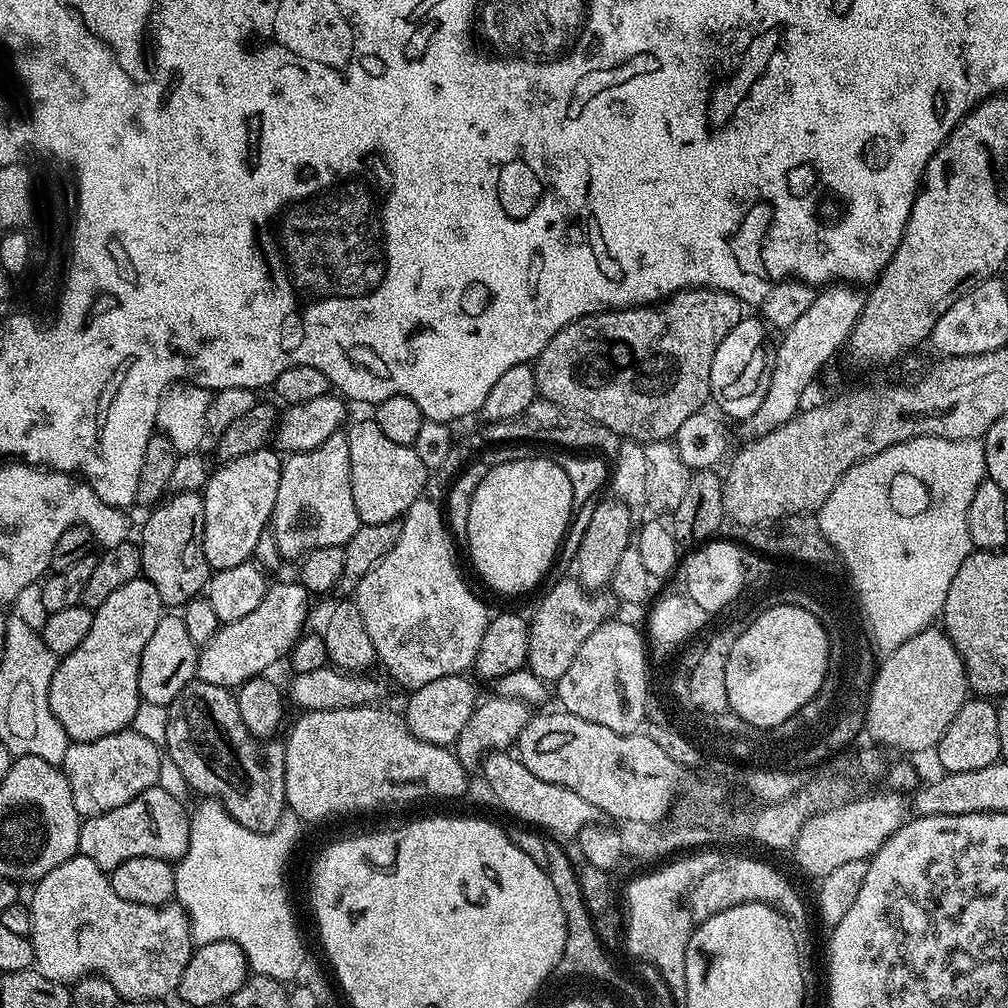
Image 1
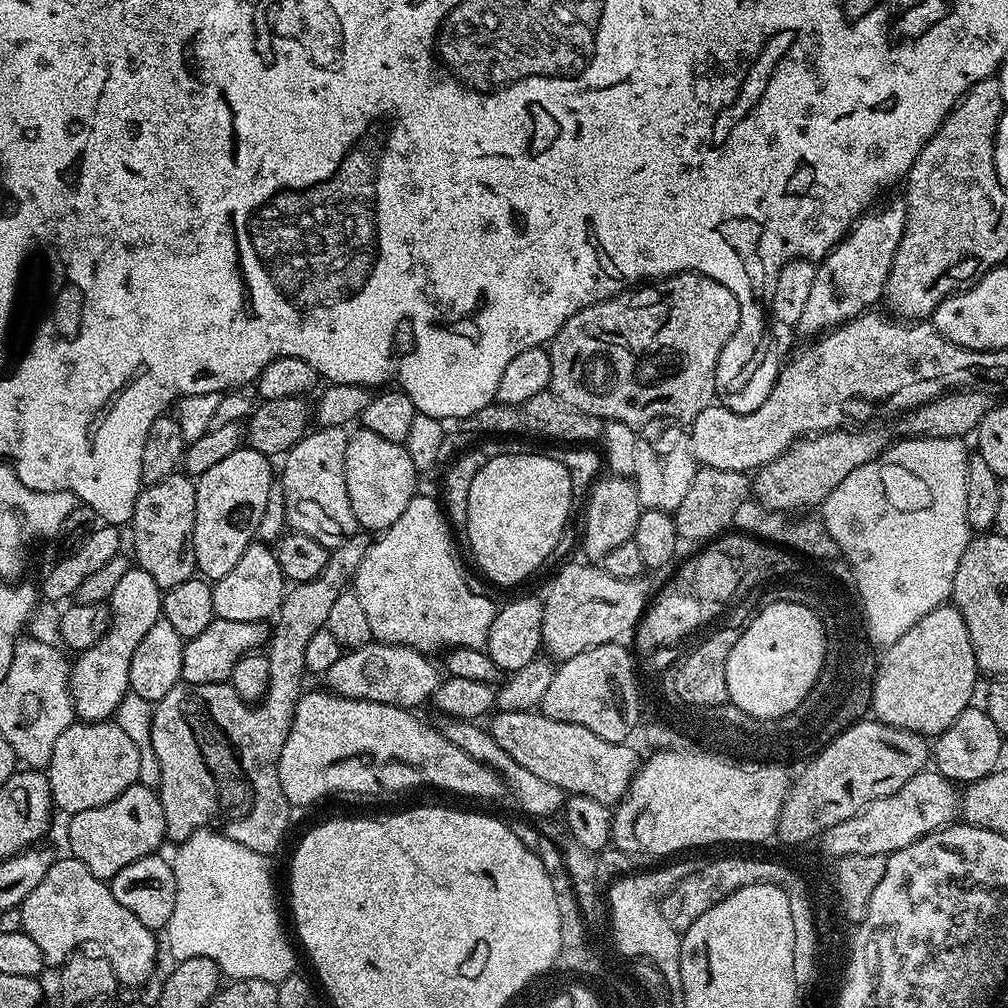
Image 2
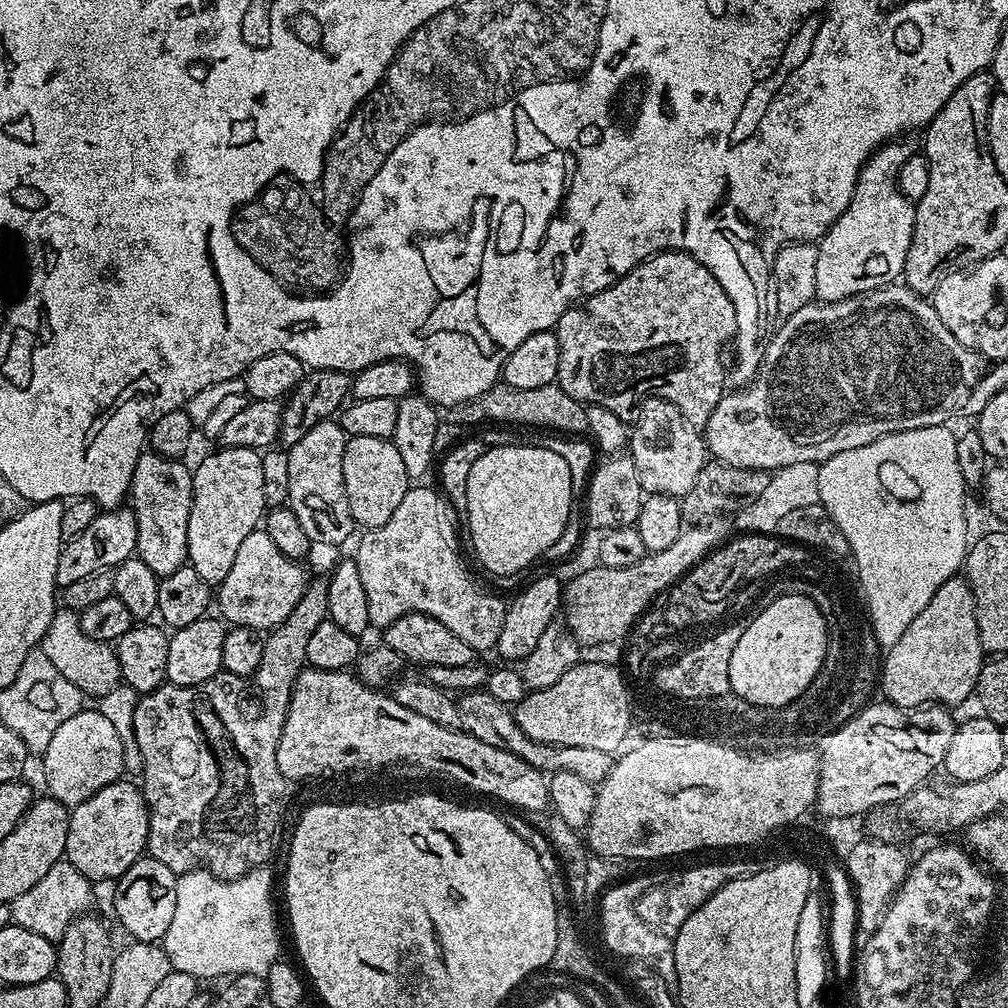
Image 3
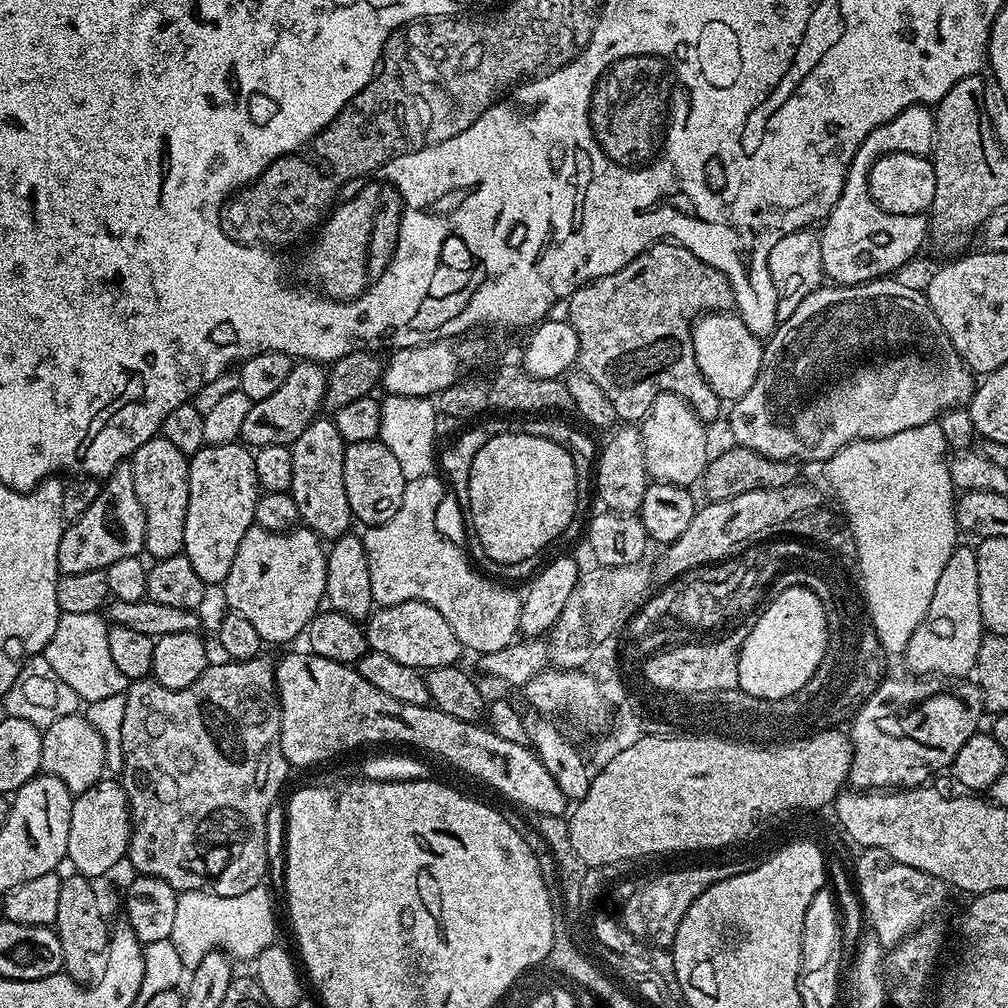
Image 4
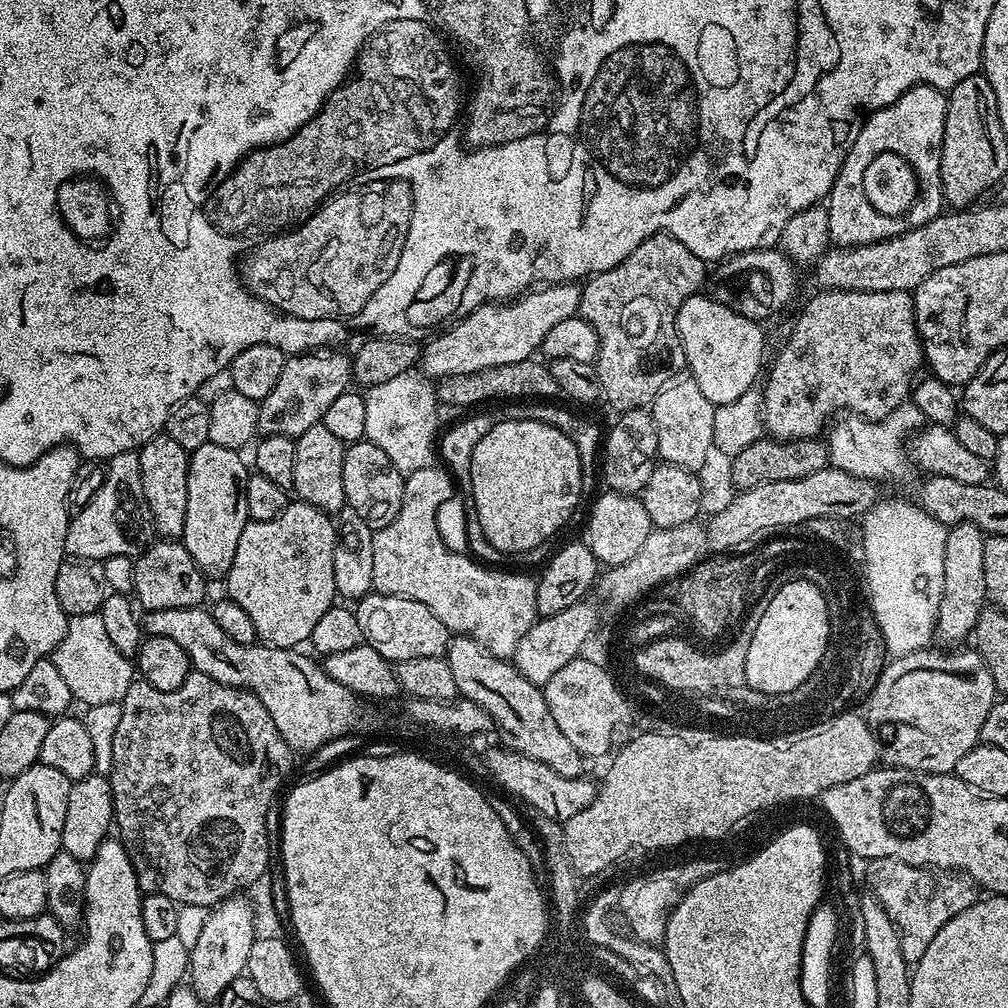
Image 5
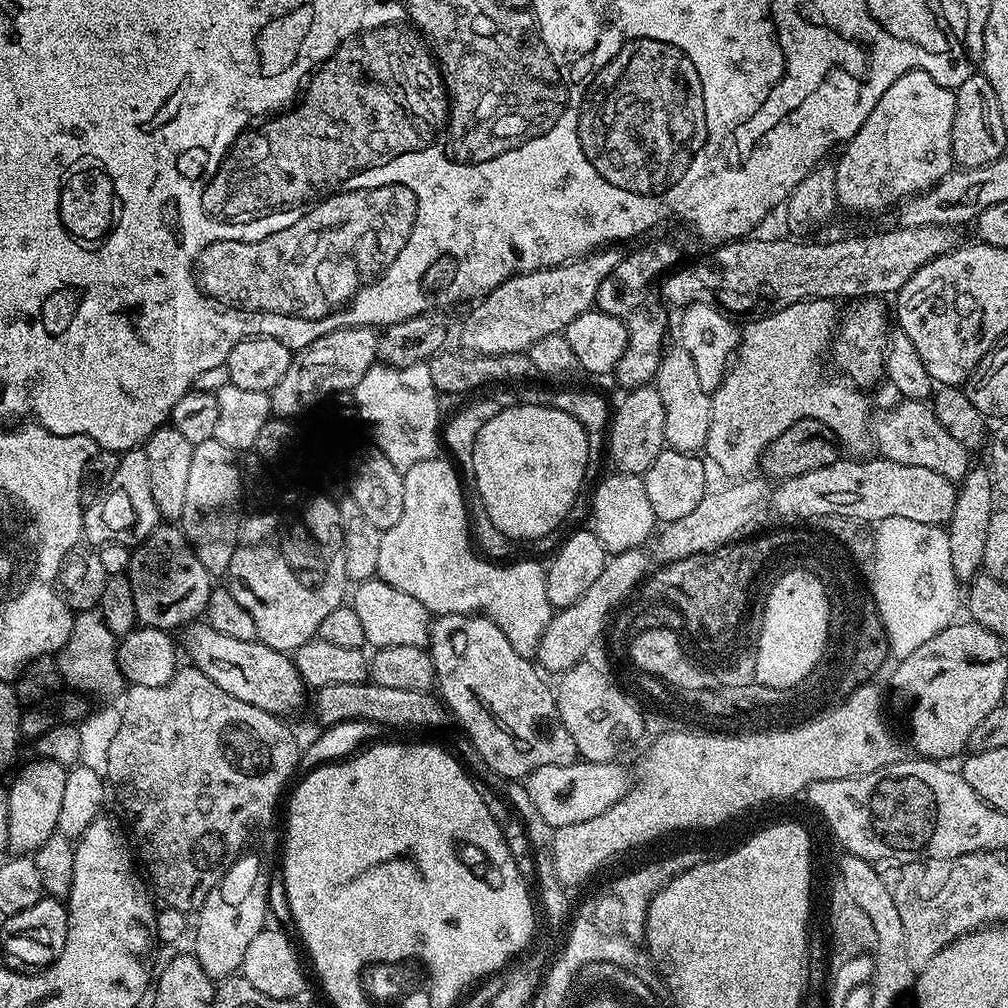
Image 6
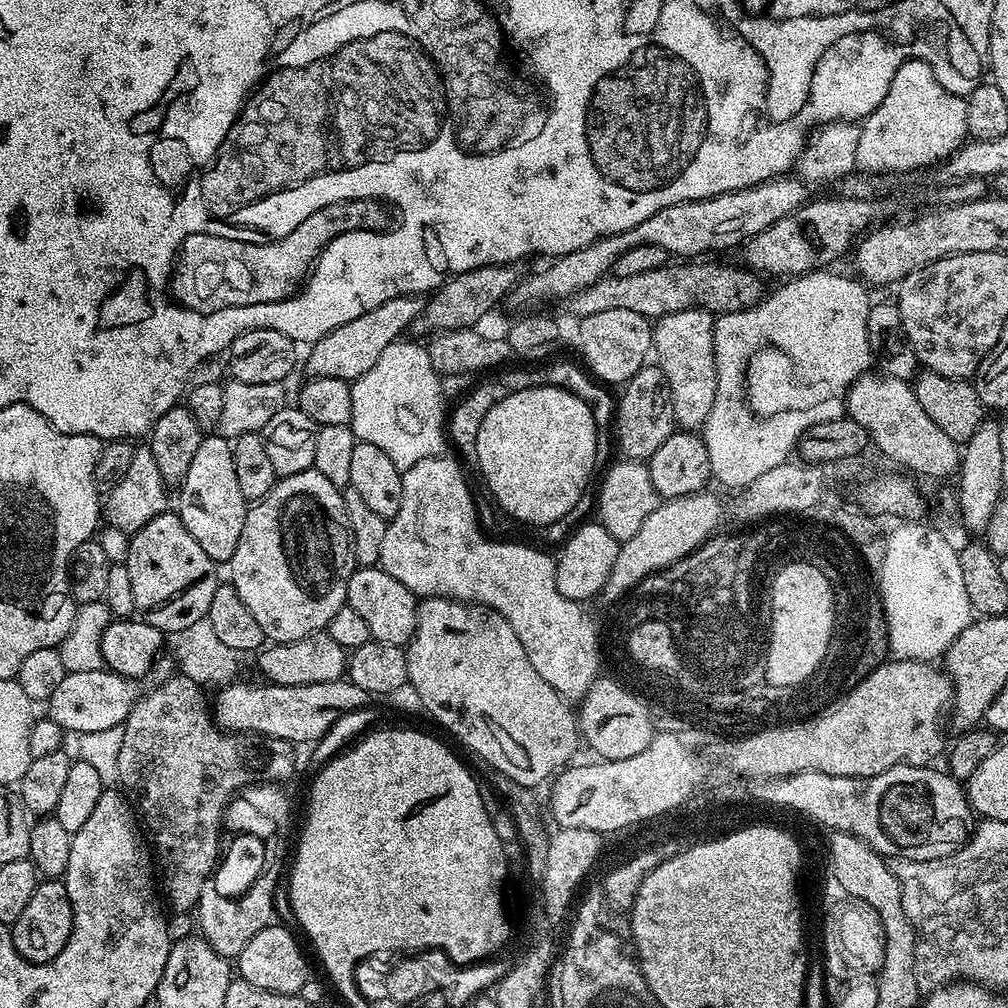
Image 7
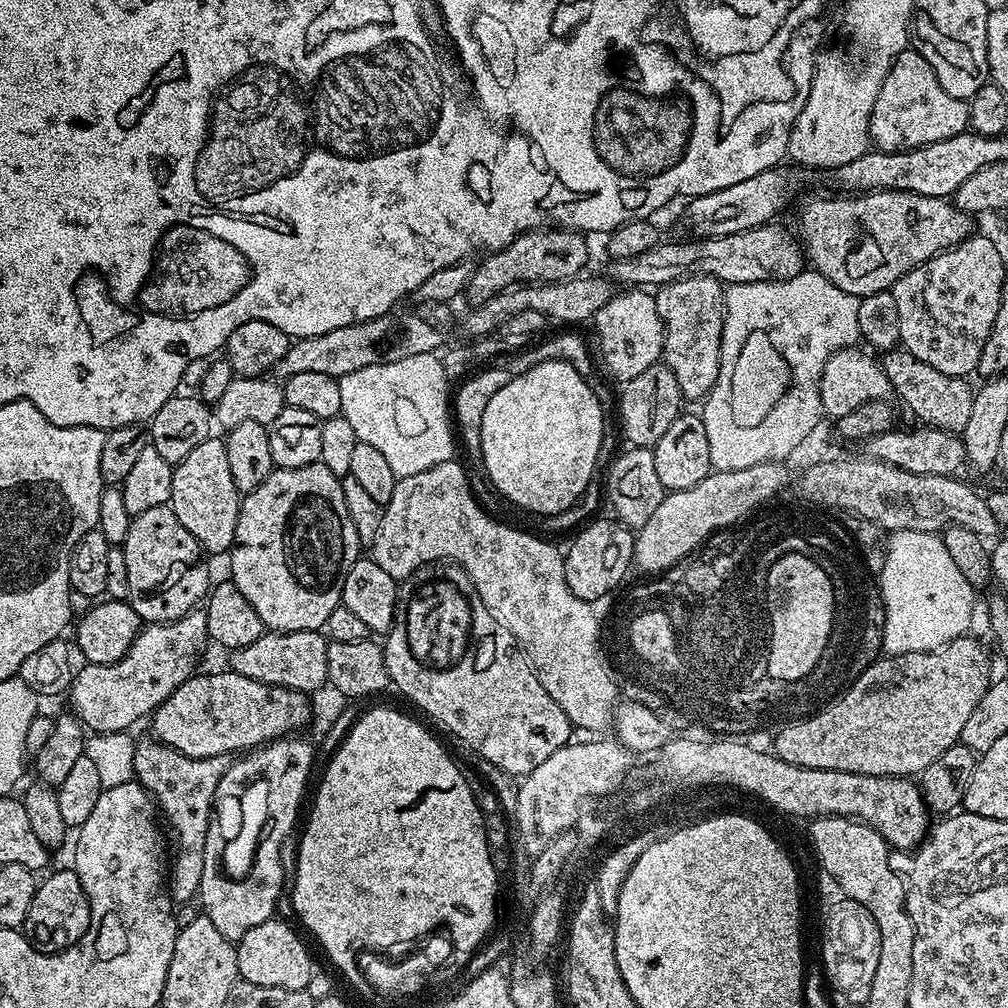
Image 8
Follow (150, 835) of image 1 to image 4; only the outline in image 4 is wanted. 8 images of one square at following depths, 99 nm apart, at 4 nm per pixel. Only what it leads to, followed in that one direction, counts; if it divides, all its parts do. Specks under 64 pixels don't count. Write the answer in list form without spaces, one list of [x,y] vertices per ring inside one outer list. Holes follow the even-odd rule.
[[[116,778],[99,780],[90,786],[90,790],[79,793],[72,801],[67,863],[72,863],[76,867],[73,869],[81,876],[104,876],[119,860],[127,857],[131,833],[132,819],[123,783]]]

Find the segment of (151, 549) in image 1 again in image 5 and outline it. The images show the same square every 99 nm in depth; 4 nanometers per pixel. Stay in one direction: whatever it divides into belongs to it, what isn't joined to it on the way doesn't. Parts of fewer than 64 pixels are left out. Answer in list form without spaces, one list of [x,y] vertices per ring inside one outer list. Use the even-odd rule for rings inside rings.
[[[166,434],[150,438],[150,442],[142,445],[138,451],[142,466],[142,494],[146,494],[146,506],[150,510],[153,529],[164,538],[183,537],[190,453]]]

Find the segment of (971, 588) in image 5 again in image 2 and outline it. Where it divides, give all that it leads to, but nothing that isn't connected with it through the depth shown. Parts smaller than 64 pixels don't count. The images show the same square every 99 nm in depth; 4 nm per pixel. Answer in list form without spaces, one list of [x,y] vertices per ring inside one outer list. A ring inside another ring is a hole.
[[[951,603],[939,604],[922,622],[914,622],[898,642],[883,649],[876,666],[871,711],[883,724],[935,738],[973,703],[976,676],[974,646],[962,614]]]

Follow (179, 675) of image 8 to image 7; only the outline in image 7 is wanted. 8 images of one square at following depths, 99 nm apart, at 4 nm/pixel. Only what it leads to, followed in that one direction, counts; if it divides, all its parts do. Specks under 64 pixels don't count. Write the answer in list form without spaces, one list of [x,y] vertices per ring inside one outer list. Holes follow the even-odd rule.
[[[104,668],[68,672],[46,702],[47,719],[58,722],[58,726],[62,726],[68,734],[90,734],[93,730],[110,730],[110,726],[121,726],[142,695],[142,688],[136,684],[139,683],[135,679],[119,676],[117,672]]]

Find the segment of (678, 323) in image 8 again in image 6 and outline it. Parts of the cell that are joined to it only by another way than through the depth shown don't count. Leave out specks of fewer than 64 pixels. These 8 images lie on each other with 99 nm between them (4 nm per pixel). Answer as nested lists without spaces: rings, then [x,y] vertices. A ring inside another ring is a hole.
[[[681,346],[665,347],[656,371],[654,387],[662,394],[662,406],[666,410],[665,445],[679,452],[699,453],[708,443],[712,397],[706,390],[702,390],[697,367],[686,349]]]

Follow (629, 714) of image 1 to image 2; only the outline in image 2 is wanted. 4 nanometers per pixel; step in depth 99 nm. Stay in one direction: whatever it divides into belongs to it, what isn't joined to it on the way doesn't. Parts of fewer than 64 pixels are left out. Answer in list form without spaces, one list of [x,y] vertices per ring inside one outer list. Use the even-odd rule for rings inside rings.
[[[620,642],[603,644],[582,650],[582,654],[574,654],[569,660],[559,661],[550,678],[550,687],[542,694],[539,711],[558,722],[586,726],[586,730],[594,730],[594,734],[606,738],[606,742],[625,743],[635,733],[641,716],[625,655],[627,649]]]

